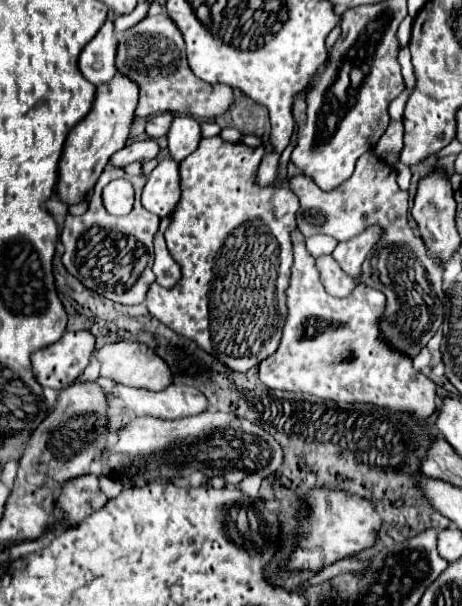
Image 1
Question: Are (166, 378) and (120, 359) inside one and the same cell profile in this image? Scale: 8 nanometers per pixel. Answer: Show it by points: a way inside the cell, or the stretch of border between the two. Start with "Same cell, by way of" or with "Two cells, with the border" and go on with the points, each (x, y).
Same cell, by way of (143, 367)

